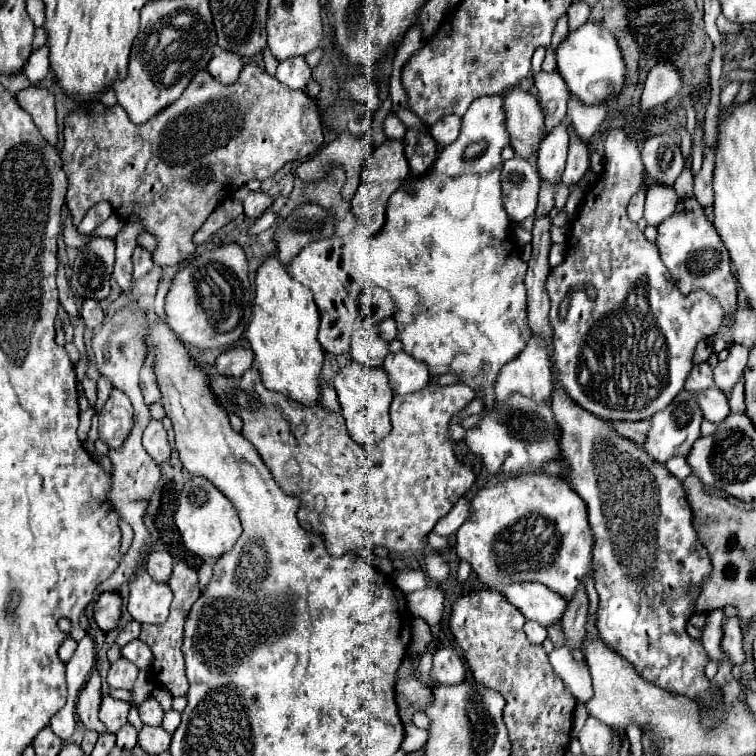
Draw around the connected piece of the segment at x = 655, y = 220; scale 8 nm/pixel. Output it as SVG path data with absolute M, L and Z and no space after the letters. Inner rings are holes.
M651 184L647 190L647 200L645 200L645 220L651 226L661 224L667 216L673 214L675 206L679 202L679 196L675 194L673 186L661 186L661 184Z

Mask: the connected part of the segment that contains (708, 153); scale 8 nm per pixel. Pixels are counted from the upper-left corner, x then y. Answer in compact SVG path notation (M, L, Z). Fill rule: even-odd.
M705 148L703 154L703 166L699 170L699 174L695 176L695 188L693 188L693 196L699 200L701 206L711 206L713 204L713 164L715 156L711 148Z

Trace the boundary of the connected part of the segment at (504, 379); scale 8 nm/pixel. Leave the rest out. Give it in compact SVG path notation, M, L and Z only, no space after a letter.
M531 336L525 350L521 350L521 354L501 370L495 384L495 400L499 404L505 402L507 392L513 390L535 400L551 398L553 366L549 354L545 354L545 346L541 346L541 338Z

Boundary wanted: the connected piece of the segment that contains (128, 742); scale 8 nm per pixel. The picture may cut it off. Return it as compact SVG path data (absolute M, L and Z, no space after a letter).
M131 724L121 726L121 730L115 734L117 736L117 746L131 750L137 744L137 730Z

